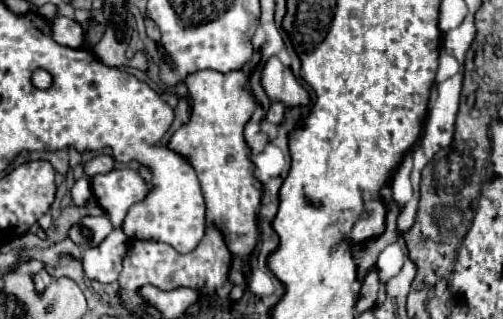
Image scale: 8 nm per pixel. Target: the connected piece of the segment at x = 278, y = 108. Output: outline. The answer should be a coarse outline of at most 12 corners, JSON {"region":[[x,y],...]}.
{"region":[[272,102],[266,120],[278,126],[284,122],[286,106]]}

